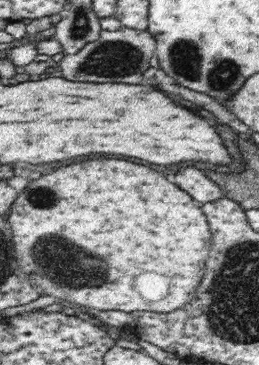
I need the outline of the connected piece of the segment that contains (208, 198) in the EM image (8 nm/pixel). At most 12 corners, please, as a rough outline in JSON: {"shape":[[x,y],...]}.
{"shape":[[183,168],[175,184],[205,204],[223,198],[221,188],[197,168]]}

